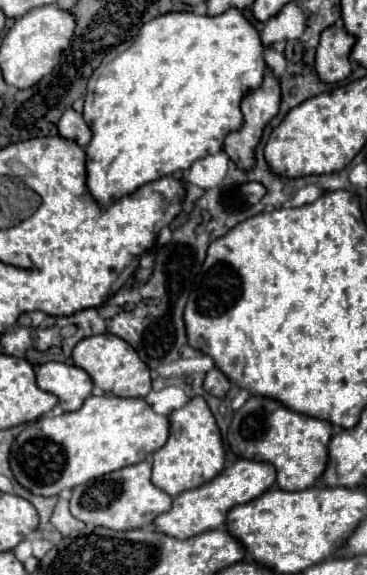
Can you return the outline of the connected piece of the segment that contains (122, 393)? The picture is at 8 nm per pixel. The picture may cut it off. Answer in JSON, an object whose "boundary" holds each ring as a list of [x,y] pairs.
{"boundary":[[[110,333],[92,335],[78,341],[72,351],[72,361],[76,367],[84,369],[92,377],[92,381],[106,393],[114,393],[118,397],[146,397],[152,389],[148,365],[138,357],[138,353],[134,353],[132,345],[126,345],[126,341]]]}

